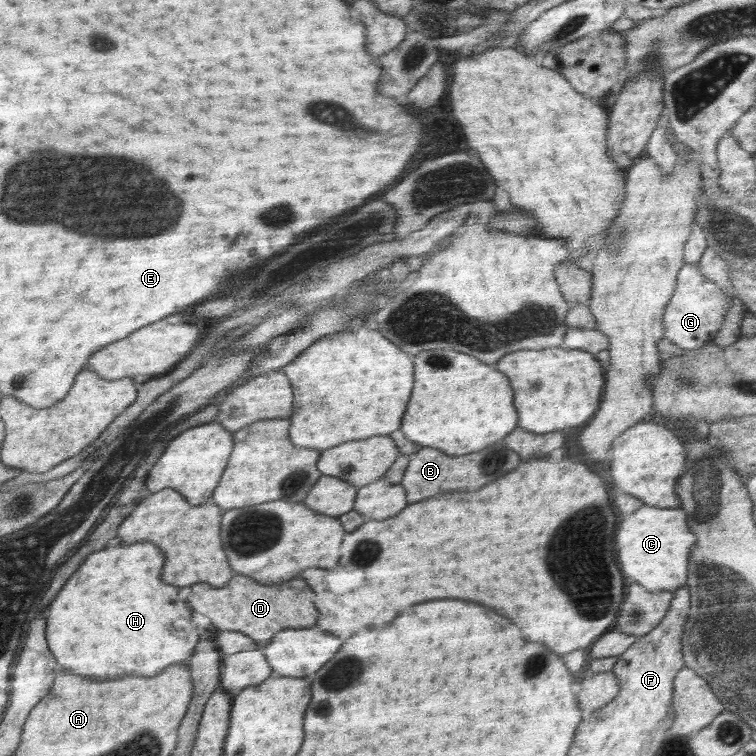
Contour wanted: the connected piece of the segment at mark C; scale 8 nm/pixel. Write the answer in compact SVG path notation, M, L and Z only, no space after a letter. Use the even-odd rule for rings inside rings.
M642 506L626 516L616 532L618 562L624 576L636 580L650 592L675 591L684 587L688 576L690 548L696 536L686 526L687 512L680 507L664 508Z

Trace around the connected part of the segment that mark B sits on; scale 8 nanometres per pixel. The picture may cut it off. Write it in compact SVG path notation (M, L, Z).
M496 442L492 446L486 446L484 450L476 454L465 454L451 457L434 447L422 447L416 454L411 455L410 462L403 474L401 485L406 491L408 505L420 500L426 500L434 494L448 492L450 490L478 490L498 478L502 478L510 468L514 470L518 464L517 452L508 452L504 448L504 442Z

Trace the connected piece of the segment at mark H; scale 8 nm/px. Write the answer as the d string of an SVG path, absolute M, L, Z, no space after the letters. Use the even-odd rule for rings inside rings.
M148 541L106 546L84 559L58 592L56 600L52 600L46 614L45 637L49 651L58 658L60 670L96 678L116 678L124 674L153 677L174 663L186 662L194 654L201 638L192 621L193 610L186 606L186 601L176 600L176 586L166 586L160 580L164 562L166 555L160 547Z

